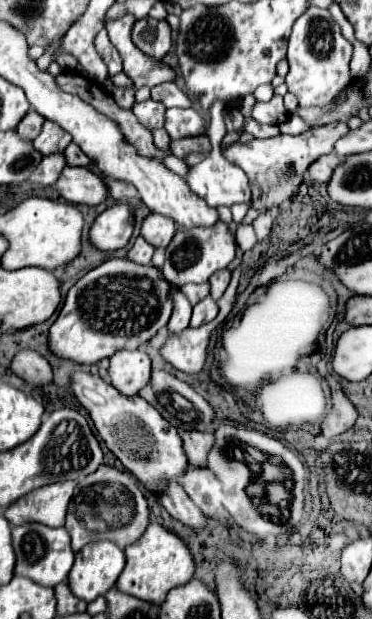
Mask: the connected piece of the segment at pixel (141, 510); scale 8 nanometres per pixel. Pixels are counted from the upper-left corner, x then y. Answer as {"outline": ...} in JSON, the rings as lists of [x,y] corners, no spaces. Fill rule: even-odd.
{"outline":[[[101,464],[97,472],[77,482],[73,500],[69,502],[65,528],[71,536],[73,552],[79,552],[85,544],[93,540],[109,540],[119,548],[127,548],[129,544],[137,542],[143,536],[147,524],[149,524],[149,506],[139,488],[139,482],[131,474],[119,474],[119,470]],[[81,516],[93,516],[93,522],[109,522],[109,526],[105,532],[89,532]]]}

